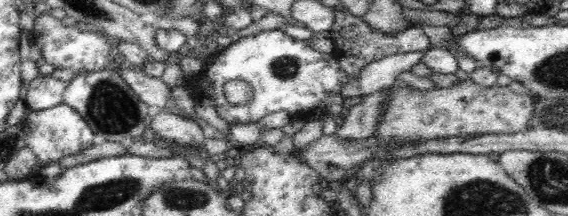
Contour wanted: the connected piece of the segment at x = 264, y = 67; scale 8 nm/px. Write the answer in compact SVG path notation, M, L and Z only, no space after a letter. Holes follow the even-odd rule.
M282 29L241 37L227 49L218 49L217 52L218 55L204 62L202 72L185 80L184 85L193 85L195 101L202 97L214 98L214 107L219 117L229 125L259 121L270 113L280 111L291 114L291 117L305 117L319 107L321 101L331 95L341 94L342 87L350 78L334 54L319 53L306 41L292 39ZM235 79L246 81L253 90L252 98L246 104L233 105L224 97L223 85ZM207 80L212 83L211 94L205 93L201 85Z

